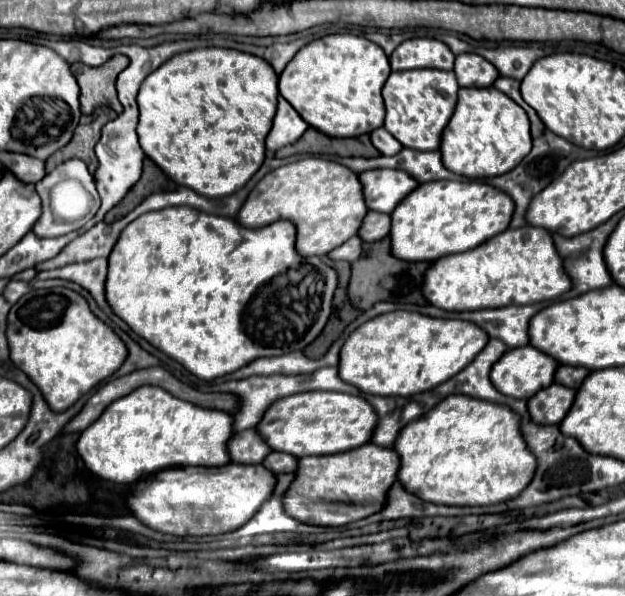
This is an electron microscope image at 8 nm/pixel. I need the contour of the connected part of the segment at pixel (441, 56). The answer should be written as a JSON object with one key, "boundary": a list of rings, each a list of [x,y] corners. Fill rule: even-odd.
{"boundary":[[[414,37],[402,41],[390,55],[392,71],[434,67],[450,71],[454,67],[454,53],[450,47],[438,39]]]}

